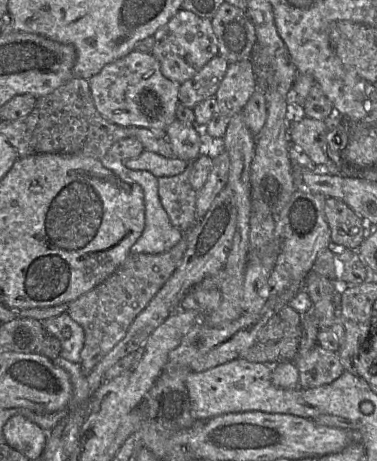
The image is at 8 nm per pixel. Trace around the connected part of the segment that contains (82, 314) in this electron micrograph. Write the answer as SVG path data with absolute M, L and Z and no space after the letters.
M187 234L170 250L160 254L129 253L119 267L102 283L68 303L66 312L84 330L84 345L80 353L80 366L84 373L91 371L114 346L124 338L131 323L149 304L180 265L187 248Z

